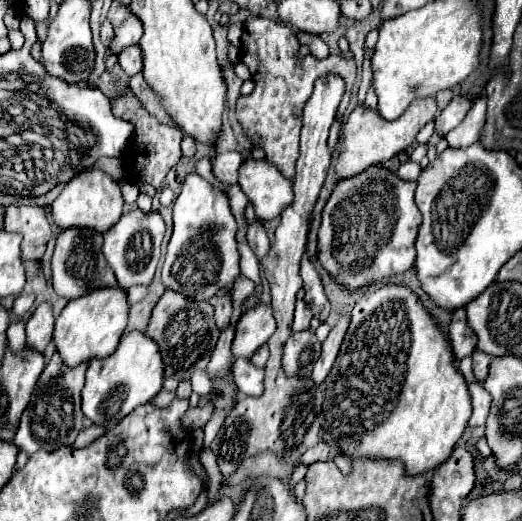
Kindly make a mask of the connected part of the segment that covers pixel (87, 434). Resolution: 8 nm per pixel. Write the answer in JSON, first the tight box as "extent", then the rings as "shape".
{"extent":[73,424,107,448],"shape":[[[93,424],[91,428],[81,430],[81,434],[77,436],[73,448],[85,448],[85,446],[89,446],[91,442],[95,442],[97,438],[101,438],[105,432],[107,432],[107,426],[95,426],[95,424]]]}

